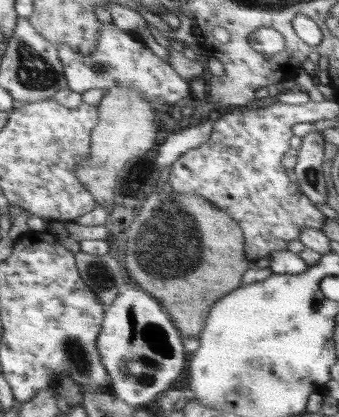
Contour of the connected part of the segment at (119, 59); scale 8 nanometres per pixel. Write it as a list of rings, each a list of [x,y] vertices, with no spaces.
[[[114,23],[102,25],[98,46],[90,55],[75,53],[68,45],[57,44],[57,47],[71,91],[82,94],[88,89],[106,91],[113,86],[123,86],[137,90],[147,101],[164,97],[166,103],[172,105],[183,103],[191,96],[190,82],[179,76],[169,62],[153,54],[134,31],[119,29]]]

